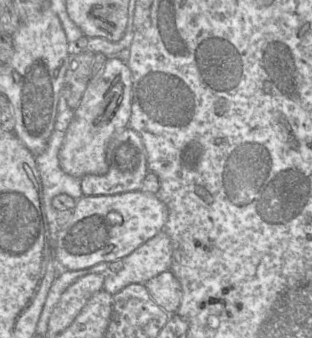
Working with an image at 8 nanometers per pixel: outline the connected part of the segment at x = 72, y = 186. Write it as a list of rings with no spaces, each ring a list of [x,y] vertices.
[[[60,96],[55,127],[49,139],[46,149],[35,155],[35,161],[40,174],[43,196],[44,211],[49,224],[50,233],[58,233],[61,227],[56,221],[57,209],[51,201],[60,194],[66,194],[78,200],[83,196],[81,189],[81,179],[65,173],[59,164],[59,150],[62,146],[66,129],[74,116],[71,109],[62,96]]]

